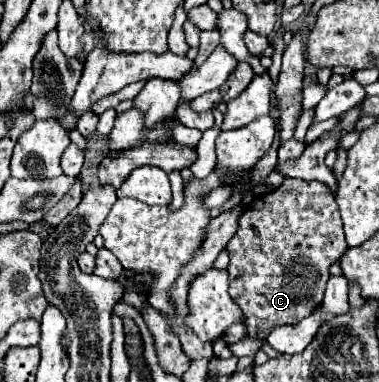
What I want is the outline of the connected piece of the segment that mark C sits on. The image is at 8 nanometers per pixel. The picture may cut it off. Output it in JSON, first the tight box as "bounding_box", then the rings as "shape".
{"bounding_box":[226,179,348,339],"shape":[[[286,179],[276,191],[256,197],[250,207],[238,219],[238,231],[226,245],[230,263],[230,297],[242,309],[246,321],[248,337],[266,339],[274,327],[294,325],[308,317],[322,301],[328,269],[336,263],[344,251],[348,249],[342,231],[342,219],[338,213],[338,203],[334,201],[334,193],[328,185],[320,181],[302,181],[302,179]]]}

